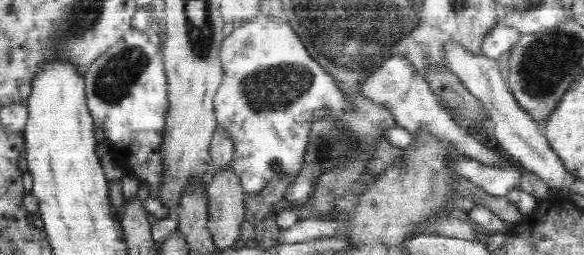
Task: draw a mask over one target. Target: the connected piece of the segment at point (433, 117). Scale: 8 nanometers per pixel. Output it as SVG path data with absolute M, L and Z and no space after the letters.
M395 53L394 56L384 60L380 68L372 70L359 82L358 91L366 99L370 99L370 102L386 107L386 110L394 115L396 124L411 133L416 132L418 128L428 128L433 136L442 136L442 140L450 140L450 144L458 144L458 148L462 148L462 152L466 152L468 158L474 158L482 165L499 166L512 162L502 151L496 151L494 147L484 145L482 141L478 140L478 137L470 136L470 132L466 132L462 126L452 122L450 111L446 111L442 107L442 103L434 95L426 78L418 74L417 69L404 56L398 56Z

